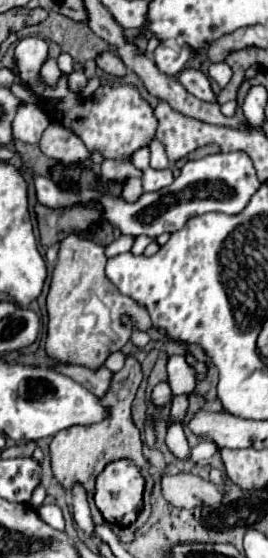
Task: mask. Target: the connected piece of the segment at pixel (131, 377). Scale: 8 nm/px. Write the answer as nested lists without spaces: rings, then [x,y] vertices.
[[[127,357],[125,367],[115,373],[109,393],[105,397],[101,397],[101,403],[111,409],[111,417],[97,423],[97,425],[85,425],[85,427],[75,425],[75,427],[63,429],[53,437],[53,441],[51,441],[51,467],[53,467],[53,475],[55,475],[57,483],[61,487],[71,491],[71,487],[75,483],[83,485],[87,491],[87,499],[91,503],[93,493],[95,493],[95,479],[109,461],[127,457],[127,459],[135,461],[141,469],[151,467],[141,451],[143,443],[141,443],[139,429],[135,427],[135,423],[131,419],[131,401],[133,401],[135,391],[141,381],[143,381],[141,363],[135,357]]]

